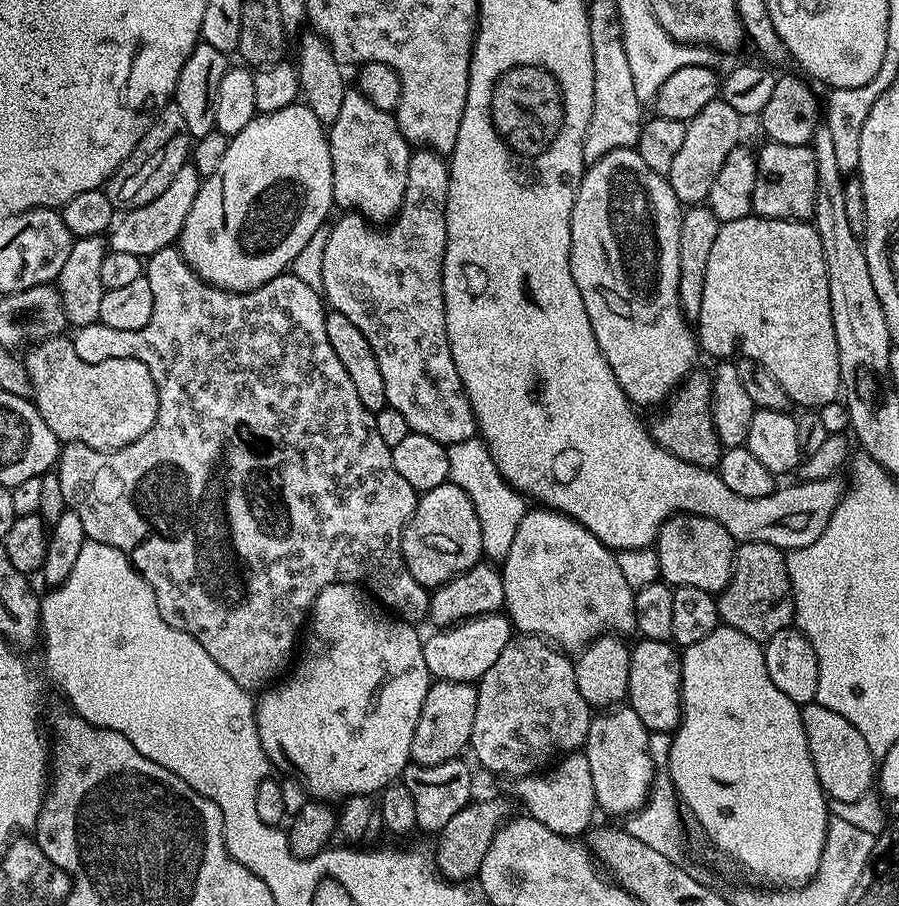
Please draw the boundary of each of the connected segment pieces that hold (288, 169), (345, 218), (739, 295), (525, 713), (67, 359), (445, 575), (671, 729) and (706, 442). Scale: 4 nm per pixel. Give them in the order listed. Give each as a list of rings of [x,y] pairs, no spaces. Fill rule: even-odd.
[[[297,102],[277,112],[257,114],[242,134],[229,139],[218,170],[203,177],[194,206],[180,228],[178,247],[206,283],[226,292],[252,292],[292,265],[314,230],[325,227],[324,219],[333,208],[332,159],[325,125],[314,118],[307,104]]]
[[[431,150],[413,151],[408,171],[408,185],[404,195],[404,204],[395,220],[387,226],[377,226],[362,216],[355,214],[341,215],[336,225],[328,228],[326,250],[322,253],[322,296],[327,307],[338,314],[346,314],[362,334],[366,334],[366,342],[370,342],[370,350],[374,350],[374,358],[378,358],[378,370],[382,370],[382,379],[386,382],[386,398],[388,407],[398,410],[402,418],[406,418],[409,429],[418,434],[426,434],[426,438],[434,438],[434,442],[445,446],[454,442],[466,442],[477,435],[474,410],[470,406],[470,398],[462,386],[462,378],[458,378],[458,366],[454,366],[454,358],[450,354],[450,342],[446,334],[446,310],[444,309],[444,291],[442,290],[442,266],[446,254],[446,202],[448,201],[448,170],[445,157]]]
[[[749,214],[742,218],[738,218],[737,221],[726,221],[721,223],[718,234],[714,238],[714,247],[710,250],[710,259],[708,265],[706,265],[706,287],[702,290],[702,306],[700,307],[700,315],[695,317],[694,331],[698,337],[698,344],[701,349],[704,348],[712,356],[720,356],[716,358],[736,358],[740,357],[745,360],[753,360],[758,362],[762,366],[766,366],[766,370],[770,370],[770,374],[774,374],[774,378],[778,378],[778,386],[782,386],[782,390],[786,390],[789,401],[793,405],[801,404],[799,407],[804,410],[819,410],[824,408],[827,404],[837,403],[838,397],[841,395],[842,389],[840,387],[840,363],[838,362],[838,342],[834,338],[834,322],[832,321],[832,315],[830,314],[830,286],[828,285],[828,279],[826,278],[826,258],[822,258],[822,242],[818,238],[815,227],[811,223],[803,220],[768,220],[764,216],[757,216],[755,214]]]
[[[516,634],[506,650],[498,654],[494,666],[490,666],[490,670],[486,670],[484,677],[476,684],[478,710],[474,710],[470,752],[476,755],[477,762],[486,771],[497,772],[500,776],[512,776],[511,778],[530,776],[551,765],[557,758],[583,749],[594,709],[578,690],[573,661],[567,660],[563,655],[567,656],[557,645],[539,636]]]
[[[64,334],[41,340],[27,352],[23,361],[32,383],[31,399],[57,440],[112,452],[142,438],[154,426],[158,390],[142,362],[124,357],[84,362],[78,358],[73,341]]]
[[[454,483],[434,486],[416,501],[416,509],[400,535],[400,549],[410,574],[429,590],[435,590],[447,580],[481,563],[482,534],[474,504],[466,498],[466,490]]]
[[[643,638],[637,639],[637,644],[634,643],[630,648],[630,682],[626,693],[627,707],[634,710],[634,714],[638,714],[638,718],[642,718],[642,726],[646,726],[649,732],[666,732],[669,734],[675,733],[676,728],[680,724],[680,714],[682,705],[680,702],[680,683],[682,682],[682,674],[680,673],[680,662],[682,659],[681,653],[667,640],[646,640]]]
[[[693,370],[676,386],[662,410],[650,420],[654,439],[670,454],[690,462],[694,466],[715,469],[720,463],[722,445],[712,421],[712,376]]]

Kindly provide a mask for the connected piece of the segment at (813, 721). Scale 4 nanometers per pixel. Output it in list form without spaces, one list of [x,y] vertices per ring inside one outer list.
[[[815,702],[805,703],[800,709],[800,717],[810,746],[810,758],[825,797],[837,804],[852,804],[869,795],[874,786],[876,764],[862,734],[858,734],[842,714],[834,714],[834,710],[826,710],[826,706]]]

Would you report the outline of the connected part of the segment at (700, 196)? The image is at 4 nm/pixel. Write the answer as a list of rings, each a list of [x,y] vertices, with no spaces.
[[[723,98],[710,101],[694,118],[686,123],[686,139],[678,149],[678,155],[670,166],[666,177],[668,185],[680,199],[681,205],[700,206],[705,203],[710,194],[710,188],[718,177],[727,155],[741,143],[740,124],[742,117],[734,106],[730,106]]]

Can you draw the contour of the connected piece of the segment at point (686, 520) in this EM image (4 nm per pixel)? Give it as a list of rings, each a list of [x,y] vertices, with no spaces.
[[[677,514],[660,528],[654,545],[660,575],[669,585],[689,584],[698,590],[718,594],[730,582],[737,541],[718,522],[701,516]]]

